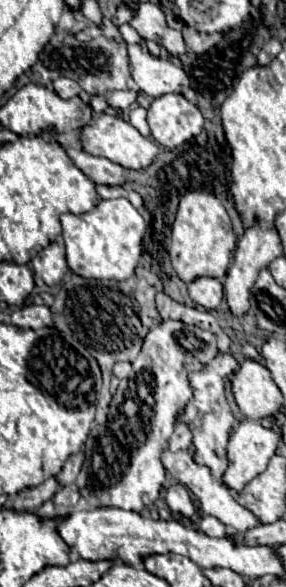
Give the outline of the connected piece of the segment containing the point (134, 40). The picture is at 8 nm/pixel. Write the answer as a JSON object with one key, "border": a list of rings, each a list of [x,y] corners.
{"border":[[[124,24],[124,26],[120,26],[120,34],[122,34],[122,38],[128,42],[128,44],[144,44],[144,39],[130,24]]]}

